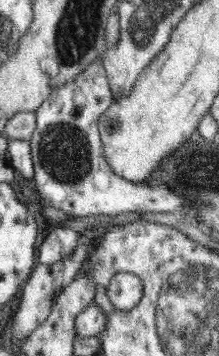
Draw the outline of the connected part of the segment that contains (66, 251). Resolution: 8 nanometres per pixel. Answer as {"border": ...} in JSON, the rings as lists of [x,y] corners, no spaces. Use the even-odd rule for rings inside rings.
{"border":[[[67,227],[51,228],[39,248],[39,262],[49,266],[63,258],[69,258],[77,246],[79,233]]]}

